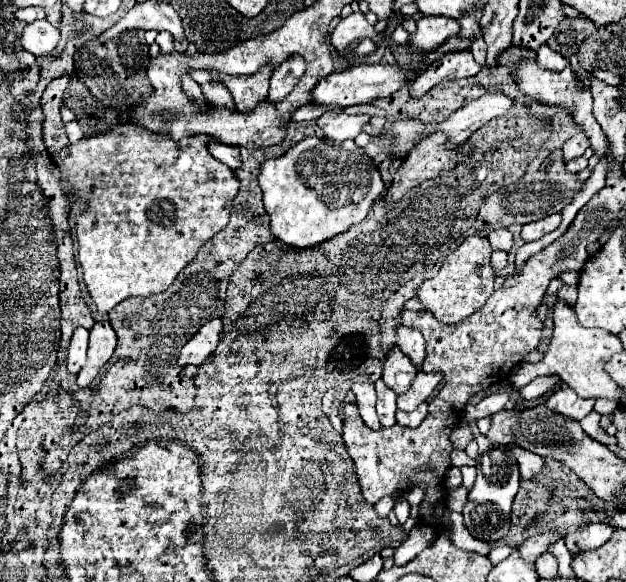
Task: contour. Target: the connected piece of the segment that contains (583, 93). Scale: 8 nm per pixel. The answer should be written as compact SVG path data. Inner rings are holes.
M522 60L522 64L516 68L516 72L512 72L512 78L516 80L516 84L520 86L520 90L538 100L540 104L544 106L550 106L550 108L564 108L570 112L572 120L576 126L580 126L580 130L586 134L588 138L588 144L590 148L594 150L594 154L604 160L608 158L608 150L610 150L610 144L608 144L608 138L606 134L602 132L600 124L594 120L592 116L592 94L590 94L590 88L582 86L582 82L576 78L576 74L570 70L570 68L564 68L560 72L550 72L550 70L544 70L544 68L538 68L538 64L534 60Z

